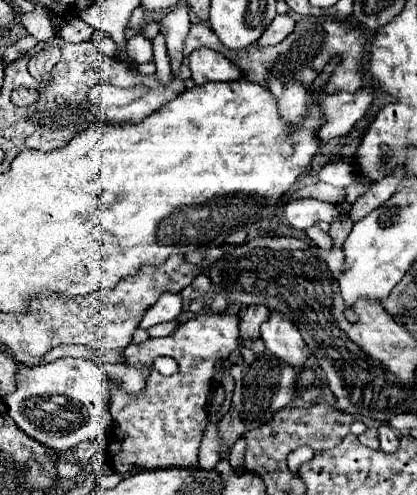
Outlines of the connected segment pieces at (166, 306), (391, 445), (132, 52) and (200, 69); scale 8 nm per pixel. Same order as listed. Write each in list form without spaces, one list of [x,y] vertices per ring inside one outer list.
[[[162,293],[160,299],[144,313],[140,327],[142,329],[150,329],[158,323],[166,323],[166,321],[174,321],[182,311],[182,295],[180,293]]]
[[[380,425],[378,431],[380,431],[380,449],[386,451],[386,453],[396,451],[398,445],[400,445],[400,441],[398,441],[398,435],[394,433],[394,429],[388,427],[388,425]]]
[[[134,33],[126,39],[126,51],[136,63],[148,63],[152,61],[152,43],[140,33]]]
[[[200,47],[190,53],[190,69],[196,85],[210,81],[234,81],[240,79],[240,69],[236,63],[226,59],[222,53]]]

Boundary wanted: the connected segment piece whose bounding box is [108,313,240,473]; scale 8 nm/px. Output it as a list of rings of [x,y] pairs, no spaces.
[[[200,313],[192,317],[190,321],[182,323],[172,335],[160,337],[160,339],[146,339],[144,343],[128,345],[122,349],[124,361],[132,367],[152,367],[152,361],[160,355],[168,355],[176,359],[178,373],[176,375],[158,375],[156,369],[150,369],[146,375],[148,385],[146,391],[142,391],[136,397],[128,397],[126,393],[114,395],[110,399],[110,413],[112,421],[116,423],[113,429],[114,446],[112,437],[109,439],[108,451],[112,455],[113,470],[118,473],[132,473],[138,469],[168,469],[168,467],[199,467],[198,453],[202,441],[204,427],[208,423],[206,413],[206,399],[212,389],[212,377],[216,363],[230,357],[230,353],[238,347],[240,333],[238,333],[238,315],[212,315],[212,313]]]

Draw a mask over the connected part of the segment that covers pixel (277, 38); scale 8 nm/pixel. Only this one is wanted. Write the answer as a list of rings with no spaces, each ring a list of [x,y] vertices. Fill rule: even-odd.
[[[276,15],[274,21],[270,23],[270,27],[264,31],[264,35],[256,41],[256,45],[258,47],[268,47],[268,45],[282,43],[290,35],[294,25],[296,25],[296,21],[290,15]]]

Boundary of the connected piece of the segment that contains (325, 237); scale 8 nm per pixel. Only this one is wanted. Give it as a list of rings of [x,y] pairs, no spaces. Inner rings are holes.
[[[310,227],[308,231],[306,231],[306,235],[318,245],[318,247],[322,247],[322,249],[332,249],[332,237],[330,237],[330,233],[326,233],[326,231],[322,231],[320,227]]]

